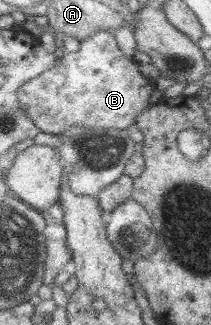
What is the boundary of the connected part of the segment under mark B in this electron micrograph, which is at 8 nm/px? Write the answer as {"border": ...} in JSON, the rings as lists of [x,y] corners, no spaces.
{"border":[[[110,30],[95,31],[79,43],[79,50],[64,51],[64,57],[58,57],[56,65],[24,83],[17,92],[18,101],[27,116],[42,133],[60,135],[71,125],[96,127],[102,129],[128,129],[135,123],[137,115],[149,106],[150,95],[155,90],[154,81],[145,77],[135,61],[128,59],[118,47]]]}

